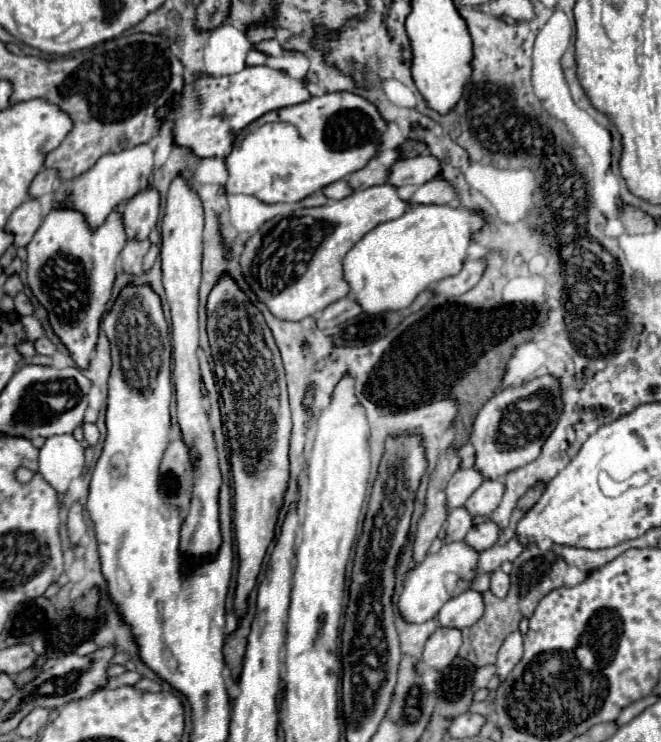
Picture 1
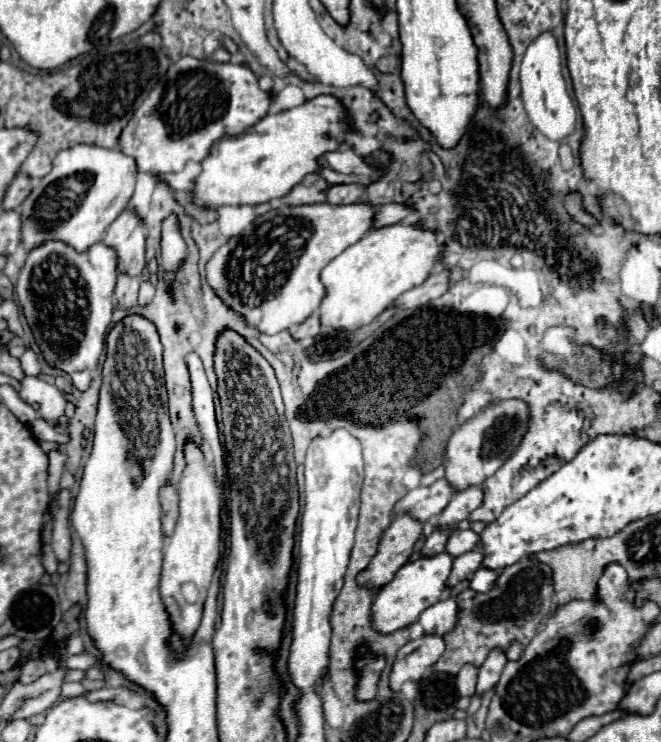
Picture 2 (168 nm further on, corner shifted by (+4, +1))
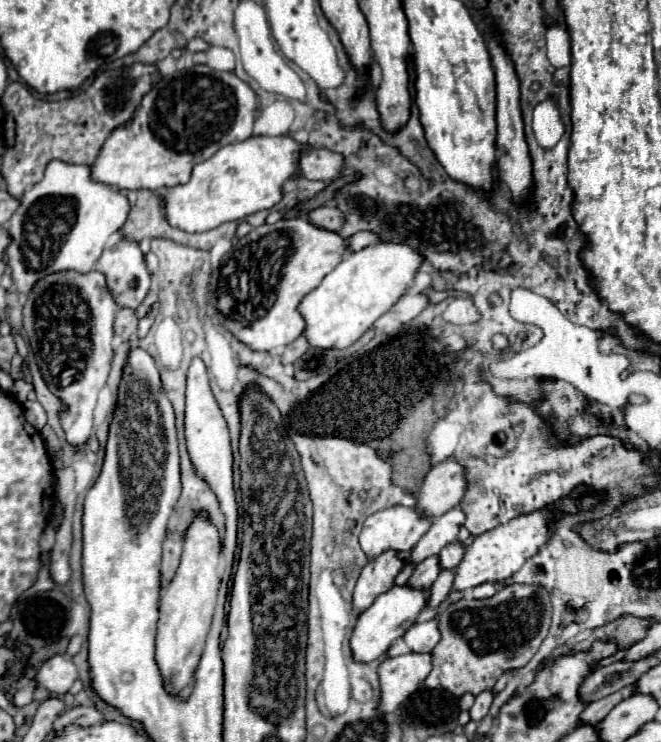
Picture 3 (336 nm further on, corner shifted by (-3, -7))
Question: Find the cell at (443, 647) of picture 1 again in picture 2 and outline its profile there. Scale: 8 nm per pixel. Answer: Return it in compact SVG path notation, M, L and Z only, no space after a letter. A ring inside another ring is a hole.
M422 636L418 640L404 644L398 650L396 660L392 664L392 672L388 678L390 690L398 692L404 682L420 680L422 672L430 668L442 656L442 652L444 652L442 636Z

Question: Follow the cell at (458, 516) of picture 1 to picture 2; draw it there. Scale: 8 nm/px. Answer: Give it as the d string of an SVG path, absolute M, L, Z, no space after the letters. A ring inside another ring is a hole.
M434 530L426 542L424 542L424 548L420 550L422 556L436 556L436 554L442 554L444 552L444 546L446 546L446 540L448 540L450 532L440 532L440 530Z

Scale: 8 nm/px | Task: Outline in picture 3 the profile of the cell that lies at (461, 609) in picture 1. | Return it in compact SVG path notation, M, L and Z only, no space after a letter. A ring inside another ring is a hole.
M433 618L429 622L417 622L413 624L403 640L407 642L407 646L413 652L431 652L435 648L435 644L439 642L439 620Z

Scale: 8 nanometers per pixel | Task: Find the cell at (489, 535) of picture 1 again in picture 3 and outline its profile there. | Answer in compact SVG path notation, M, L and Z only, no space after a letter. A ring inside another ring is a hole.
M459 540L447 544L439 552L439 564L441 564L441 568L457 568L459 560L463 560L463 552L467 552L467 548Z

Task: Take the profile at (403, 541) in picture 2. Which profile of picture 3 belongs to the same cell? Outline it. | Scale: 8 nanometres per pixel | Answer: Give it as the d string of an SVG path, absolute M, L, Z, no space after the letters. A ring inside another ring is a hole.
M387 550L371 560L357 580L353 592L353 606L357 610L367 610L375 598L383 592L389 592L395 586L395 576L401 572L405 562L397 556L395 550Z

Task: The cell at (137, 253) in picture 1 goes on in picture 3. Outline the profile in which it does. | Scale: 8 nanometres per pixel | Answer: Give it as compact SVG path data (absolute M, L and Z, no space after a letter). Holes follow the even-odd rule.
M119 308L115 318L115 334L121 336L121 340L129 340L137 334L137 312L133 308Z

